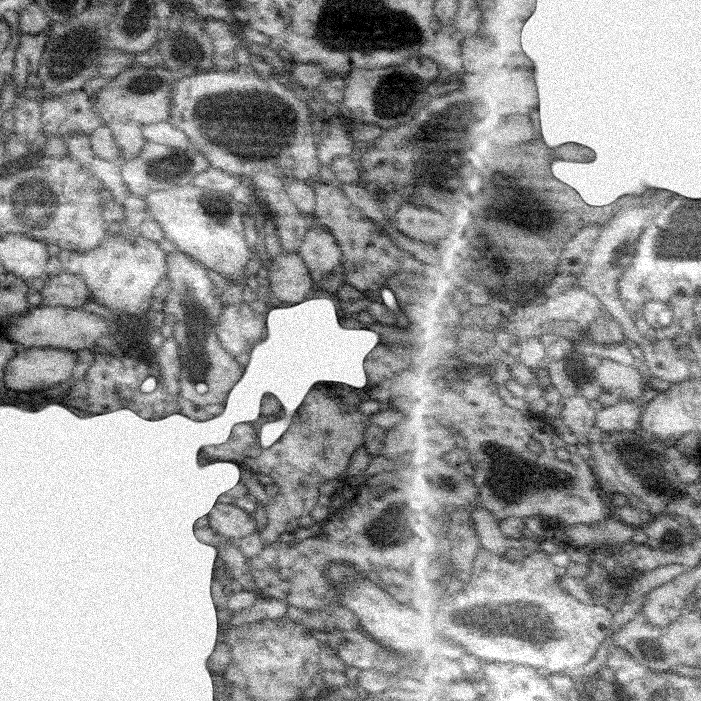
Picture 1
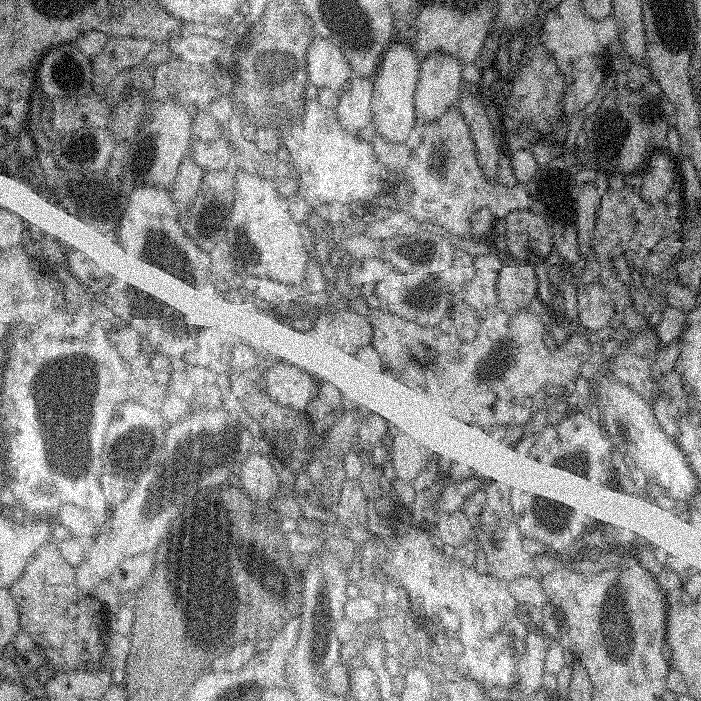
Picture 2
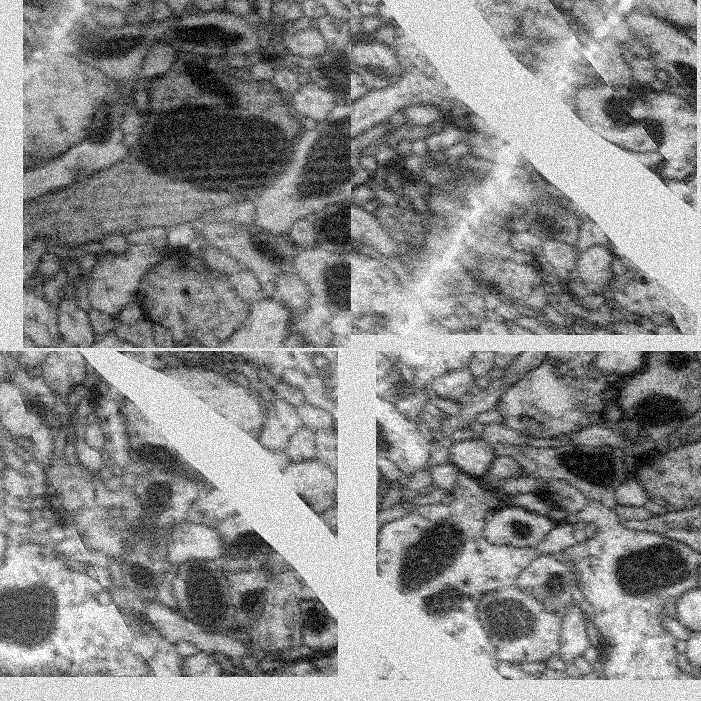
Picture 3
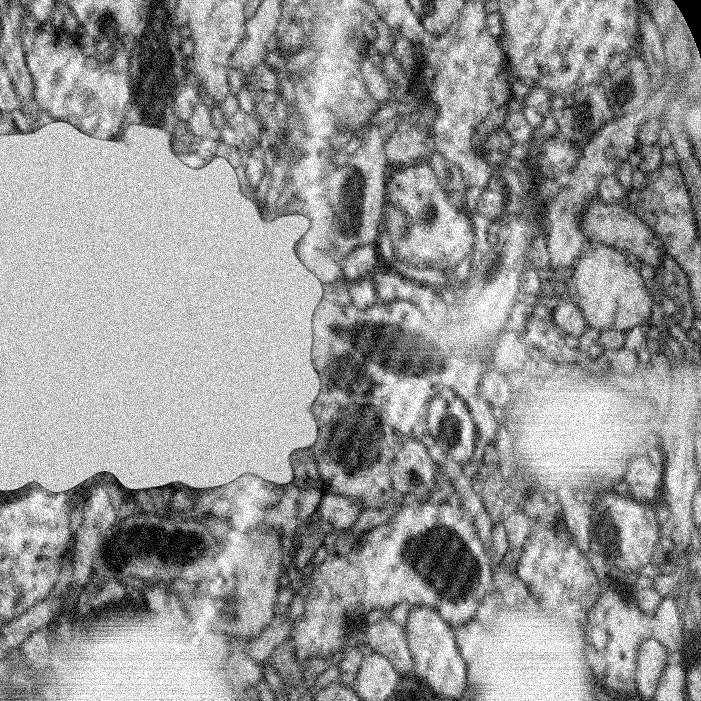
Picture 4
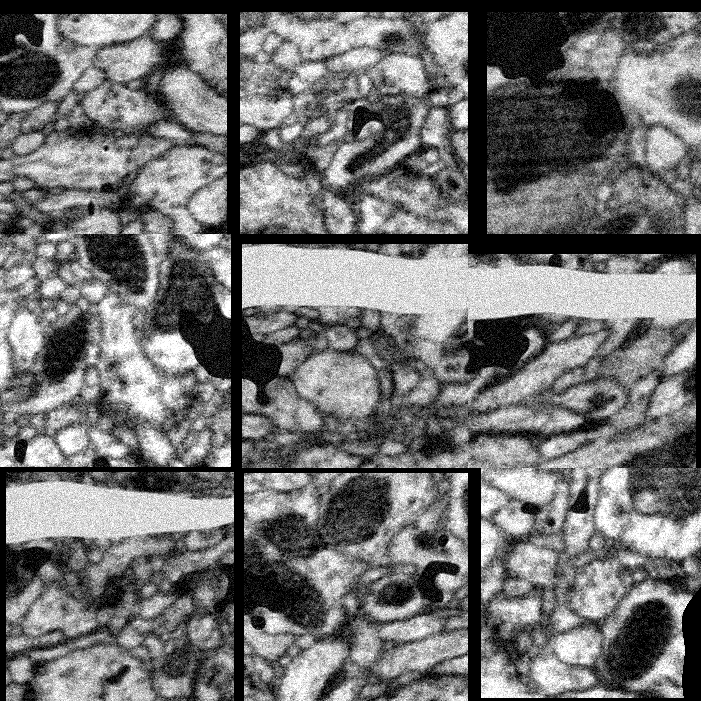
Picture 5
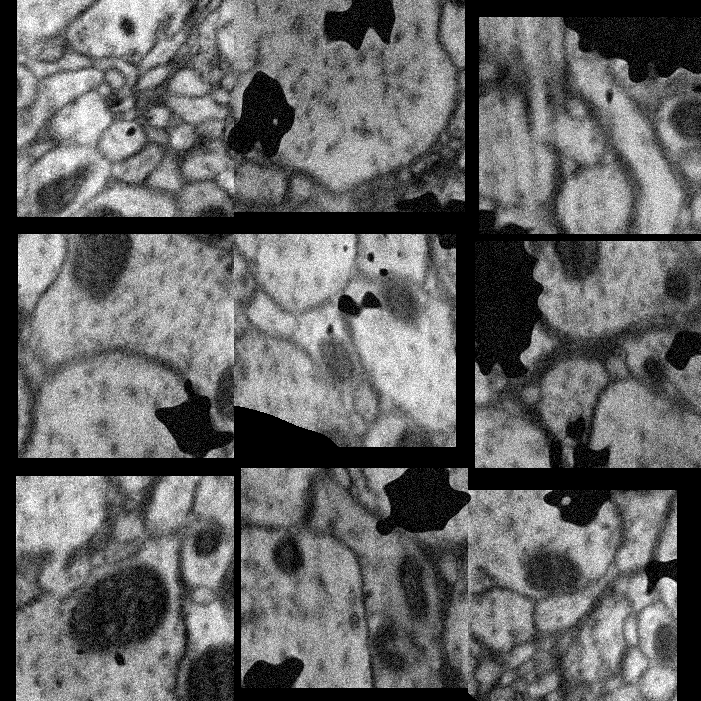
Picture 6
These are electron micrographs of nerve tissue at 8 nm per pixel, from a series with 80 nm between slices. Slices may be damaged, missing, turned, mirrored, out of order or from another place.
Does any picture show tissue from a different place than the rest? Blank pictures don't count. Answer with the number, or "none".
6

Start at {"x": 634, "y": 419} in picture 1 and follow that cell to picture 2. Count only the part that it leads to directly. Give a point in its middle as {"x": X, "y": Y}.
{"x": 419, "y": 683}

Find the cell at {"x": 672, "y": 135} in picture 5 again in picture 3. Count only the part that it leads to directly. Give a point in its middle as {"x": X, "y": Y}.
{"x": 311, "y": 101}

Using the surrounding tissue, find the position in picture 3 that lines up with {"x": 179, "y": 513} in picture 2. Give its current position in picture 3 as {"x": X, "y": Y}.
{"x": 283, "y": 177}

